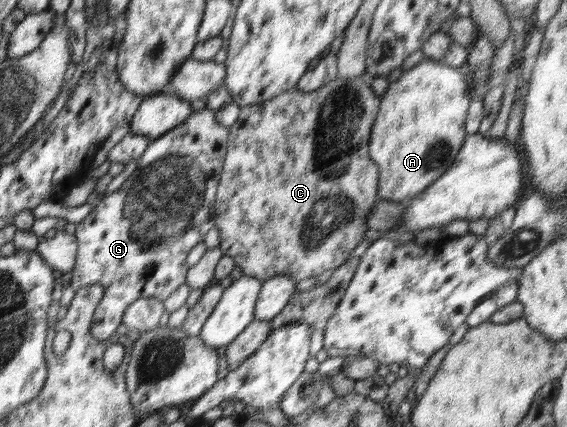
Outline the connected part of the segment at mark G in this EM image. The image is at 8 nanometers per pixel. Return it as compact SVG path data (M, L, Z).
M210 109L201 110L200 112L193 112L188 119L185 119L183 123L178 124L175 128L172 128L169 132L165 132L163 136L152 139L150 144L144 150L144 153L140 156L136 163L130 167L129 171L119 179L117 183L109 189L102 200L95 207L91 209L91 212L79 223L76 224L76 231L74 235L77 239L78 251L76 254L75 266L70 270L72 274L71 282L65 286L65 290L62 292L63 300L61 304L65 307L65 304L69 304L69 300L73 298L73 292L77 289L91 286L92 284L99 283L104 290L102 299L99 306L95 309L95 314L92 319L91 335L95 339L107 340L112 335L116 334L116 328L122 324L123 314L125 310L133 303L134 300L143 297L155 297L164 301L174 290L177 290L179 286L186 282L186 274L188 266L185 263L185 258L189 251L202 242L205 238L205 234L209 232L210 228L214 226L215 208L216 208L216 188L220 181L221 171L224 165L225 155L228 149L229 142L229 129L226 126L221 126L215 119L215 111Z

